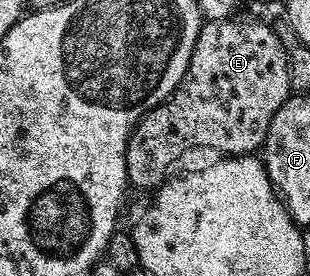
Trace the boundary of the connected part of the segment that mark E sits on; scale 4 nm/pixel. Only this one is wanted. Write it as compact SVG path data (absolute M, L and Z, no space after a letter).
M231 17L229 19L216 19L203 22L202 31L198 35L196 45L192 49L192 57L188 61L188 69L184 73L180 85L163 103L156 105L150 111L146 112L146 114L142 116L142 120L135 125L134 131L130 134L130 140L126 142L126 178L131 188L150 187L149 189L157 189L161 187L171 174L170 166L172 166L185 151L190 151L193 147L215 147L216 150L222 151L218 153L225 153L227 156L232 156L248 155L257 152L257 147L259 150L259 148L265 144L266 134L272 125L272 117L276 117L276 109L280 109L280 105L284 105L284 101L289 99L292 94L289 61L286 57L285 49L281 47L281 43L277 40L276 33L273 32L269 22L261 23L258 19L238 18L239 17Z

